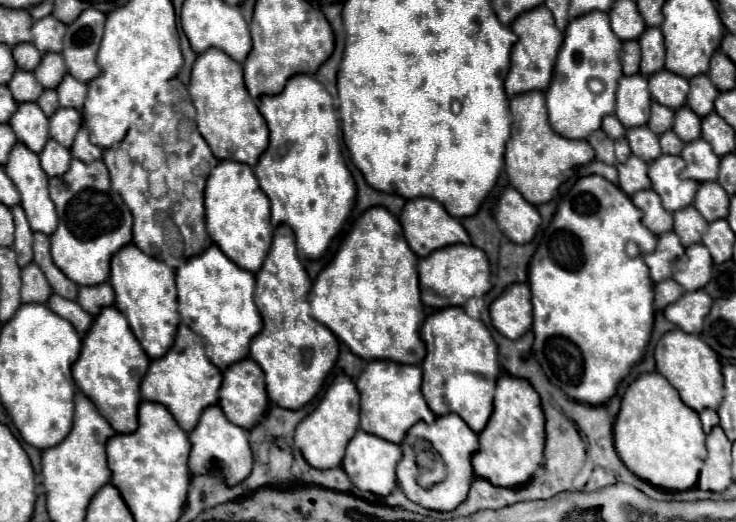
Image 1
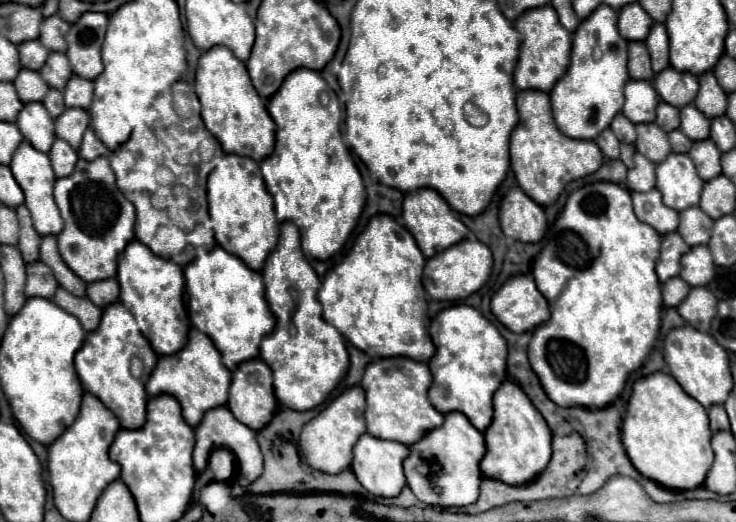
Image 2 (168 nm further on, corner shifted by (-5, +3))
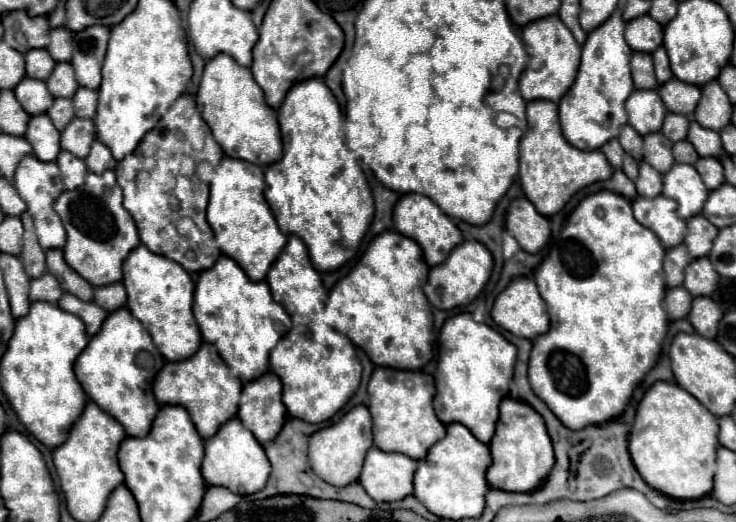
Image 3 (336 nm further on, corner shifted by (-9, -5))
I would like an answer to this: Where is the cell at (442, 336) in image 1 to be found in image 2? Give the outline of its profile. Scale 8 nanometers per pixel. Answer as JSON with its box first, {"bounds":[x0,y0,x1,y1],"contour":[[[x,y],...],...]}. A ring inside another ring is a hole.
{"bounds":[428,305,506,431],"contour":[[[470,305],[442,309],[432,319],[429,334],[436,349],[428,361],[434,375],[434,383],[428,391],[430,403],[444,415],[450,411],[464,413],[478,431],[484,431],[492,421],[492,395],[506,379],[506,339]]]}

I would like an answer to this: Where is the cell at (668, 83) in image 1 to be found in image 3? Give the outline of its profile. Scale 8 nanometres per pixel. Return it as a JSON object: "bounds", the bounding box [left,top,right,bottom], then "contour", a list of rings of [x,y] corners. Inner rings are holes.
{"bounds":[656,77,702,115],"contour":[[[676,77],[662,83],[656,91],[662,97],[666,109],[672,113],[680,113],[680,115],[692,115],[702,97],[700,87],[686,85],[684,81],[678,81]]]}

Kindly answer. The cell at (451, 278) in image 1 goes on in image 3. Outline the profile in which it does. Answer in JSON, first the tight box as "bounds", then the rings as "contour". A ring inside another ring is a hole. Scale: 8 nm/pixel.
{"bounds":[424,241,494,309],"contour":[[[464,241],[462,245],[458,245],[450,253],[450,257],[442,265],[436,265],[436,267],[430,269],[428,281],[424,285],[424,293],[426,293],[428,301],[438,309],[454,309],[454,307],[460,307],[460,305],[468,305],[484,289],[486,281],[490,279],[492,267],[494,267],[494,259],[482,243]]]}

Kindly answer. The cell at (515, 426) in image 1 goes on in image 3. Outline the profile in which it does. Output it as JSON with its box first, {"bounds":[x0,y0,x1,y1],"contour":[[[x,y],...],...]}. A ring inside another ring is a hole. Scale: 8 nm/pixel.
{"bounds":[486,397,554,493],"contour":[[[504,397],[500,401],[500,419],[496,423],[496,433],[490,441],[490,453],[492,465],[486,471],[486,479],[490,487],[502,491],[528,493],[538,489],[554,465],[552,441],[548,437],[542,415],[538,415],[524,401],[512,397]]]}

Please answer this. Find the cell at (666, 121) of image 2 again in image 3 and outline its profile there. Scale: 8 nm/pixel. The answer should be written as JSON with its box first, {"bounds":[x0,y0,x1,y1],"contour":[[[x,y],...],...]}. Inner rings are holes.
{"bounds":[662,113,690,143],"contour":[[[668,113],[666,119],[664,119],[664,125],[662,125],[662,133],[664,133],[672,143],[682,141],[682,139],[686,139],[688,123],[690,123],[688,117],[682,117],[682,115],[678,115],[678,113]]]}

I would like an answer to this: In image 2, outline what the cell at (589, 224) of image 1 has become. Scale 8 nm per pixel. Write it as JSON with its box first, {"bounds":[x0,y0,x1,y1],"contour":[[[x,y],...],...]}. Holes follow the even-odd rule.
{"bounds":[528,181,662,409],"contour":[[[598,181],[570,193],[566,207],[552,225],[550,245],[540,251],[532,267],[538,291],[550,305],[550,319],[534,329],[528,357],[542,389],[556,405],[602,409],[622,393],[628,375],[642,367],[660,329],[662,293],[654,271],[658,255],[660,235],[634,217],[626,187]]]}

